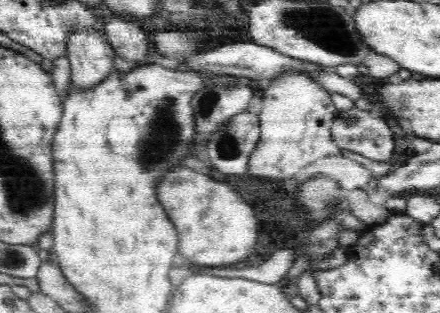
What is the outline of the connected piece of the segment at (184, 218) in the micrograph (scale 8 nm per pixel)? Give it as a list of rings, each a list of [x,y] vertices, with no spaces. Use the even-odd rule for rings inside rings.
[[[181,168],[171,170],[159,184],[159,201],[179,232],[179,252],[185,260],[203,266],[233,264],[254,251],[258,245],[259,224],[255,211],[235,192],[229,182],[211,180],[209,176]]]

